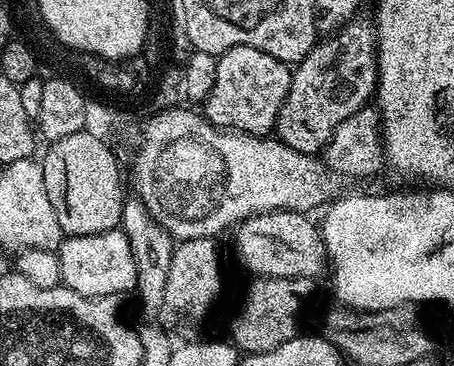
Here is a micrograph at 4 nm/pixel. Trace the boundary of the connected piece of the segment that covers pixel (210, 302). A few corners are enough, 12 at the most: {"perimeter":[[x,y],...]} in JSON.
{"perimeter":[[215,238],[170,257],[158,322],[184,341],[228,291]]}

